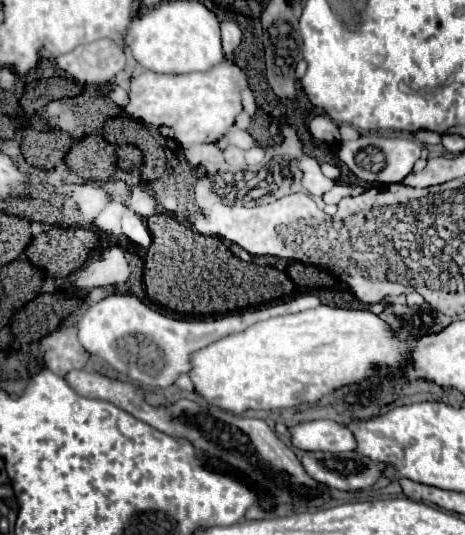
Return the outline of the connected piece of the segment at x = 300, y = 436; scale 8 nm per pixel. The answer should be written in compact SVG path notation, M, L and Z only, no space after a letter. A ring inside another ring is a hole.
M316 420L290 428L292 444L302 450L324 452L348 452L356 448L354 434L348 426L334 420Z

